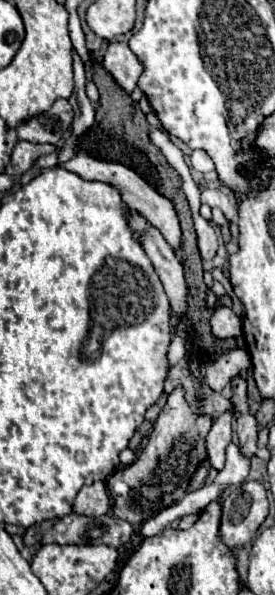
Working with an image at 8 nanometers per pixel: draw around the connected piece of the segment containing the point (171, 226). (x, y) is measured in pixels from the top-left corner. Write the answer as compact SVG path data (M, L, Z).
M76 154L72 160L68 160L66 164L62 164L66 170L78 174L84 180L96 180L96 182L106 182L110 186L114 186L122 200L130 206L130 208L138 208L138 212L142 212L142 216L146 216L146 220L150 220L150 224L154 224L162 236L166 236L166 240L170 240L172 248L178 252L178 244L180 244L180 224L178 224L178 216L174 212L174 206L170 204L168 198L164 198L162 194L158 194L154 188L150 188L132 168L120 164L120 162L104 162L104 160L96 160L92 156L84 156L84 154Z

